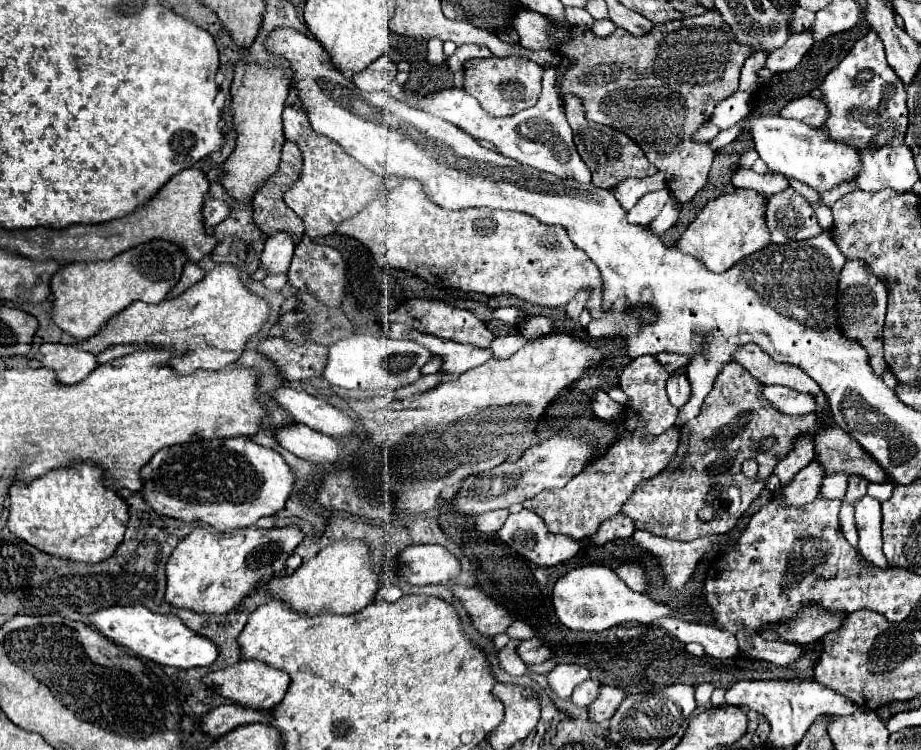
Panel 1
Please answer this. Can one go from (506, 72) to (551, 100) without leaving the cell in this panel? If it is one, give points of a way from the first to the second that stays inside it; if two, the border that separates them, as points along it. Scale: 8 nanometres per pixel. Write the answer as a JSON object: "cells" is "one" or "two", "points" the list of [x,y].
{"cells":"two","points":[[463,89],[467,92],[467,95],[476,98],[480,106],[488,114],[495,117],[513,116],[536,104],[543,88],[542,80],[545,69]]}

